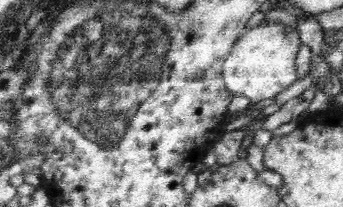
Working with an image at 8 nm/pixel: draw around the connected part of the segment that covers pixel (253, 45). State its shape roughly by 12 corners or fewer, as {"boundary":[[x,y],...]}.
{"boundary":[[263,22],[225,56],[222,76],[253,105],[298,79],[297,28]]}

